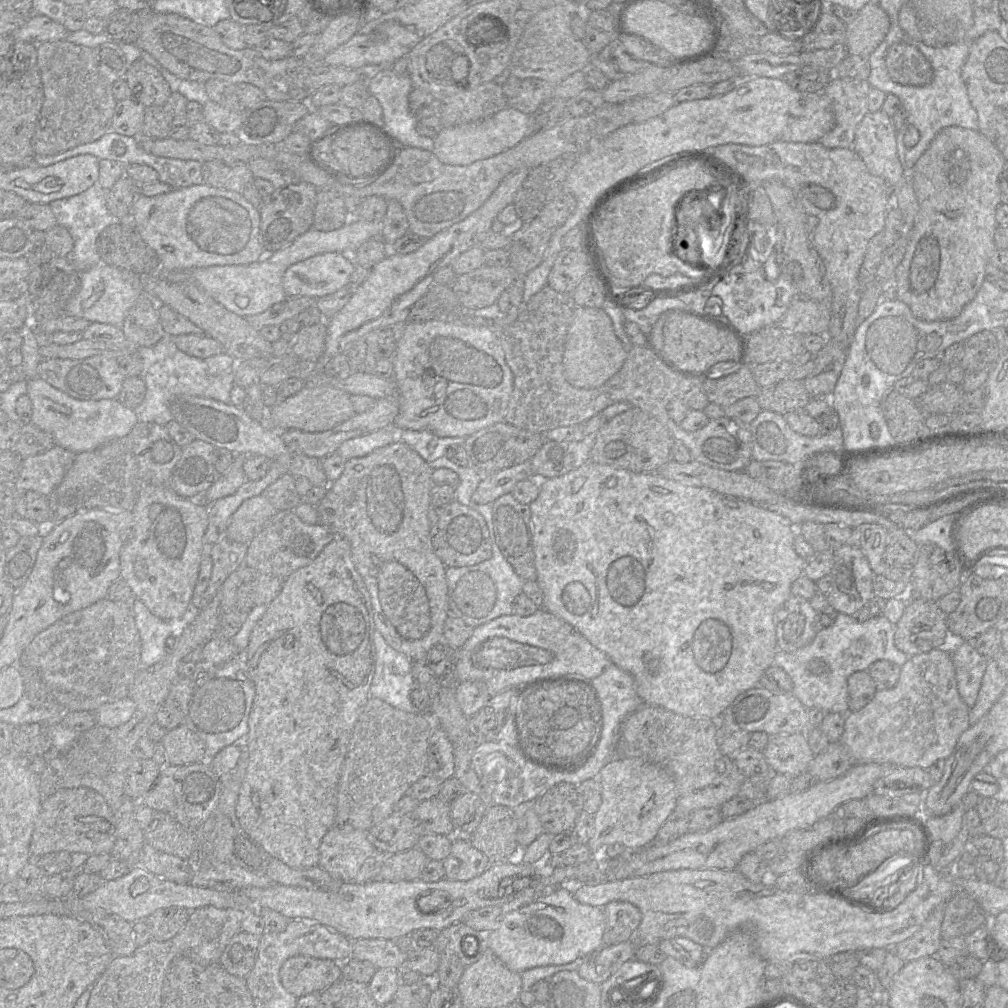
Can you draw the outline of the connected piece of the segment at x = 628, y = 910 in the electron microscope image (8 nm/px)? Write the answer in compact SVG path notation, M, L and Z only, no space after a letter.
M625 901L609 902L603 910L606 916L603 946L633 940L634 933L642 919L640 910Z

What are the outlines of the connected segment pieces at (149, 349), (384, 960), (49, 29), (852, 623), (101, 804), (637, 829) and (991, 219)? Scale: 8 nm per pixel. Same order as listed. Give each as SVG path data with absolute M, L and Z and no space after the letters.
M165 335L153 346L139 346L136 353L143 364L140 377L146 386L143 401L133 409L139 422L153 422L165 426L173 420L169 408L170 401L180 394L211 398L230 404L230 391L234 386L233 372L217 376L210 375L205 361L181 351L176 346L173 337Z
M359 939L354 942L352 956L371 963L376 969L398 968L407 958L391 939Z
M34 15L11 36L16 41L23 41L38 45L48 41L64 40L69 32L63 24L56 22L47 16Z
M837 613L837 616L828 627L822 627L815 638L808 645L793 653L778 649L774 656L773 665L782 668L793 683L792 694L808 708L818 708L826 713L837 712L847 714L849 711L847 681L851 674L857 671L867 671L869 666L878 660L888 660L902 666L909 658L898 650L894 644L896 624L884 616L870 616L865 622L858 622L852 616Z
M91 788L58 790L42 800L30 842L31 859L58 851L111 854L115 844L114 813L103 796Z
M614 758L598 775L601 804L593 815L594 833L586 844L593 855L608 844L623 844L627 850L640 850L650 845L660 827L676 808L675 781L664 768L639 758Z
M950 126L942 129L932 140L929 147L920 156L910 173L907 173L919 203L919 211L914 220L914 225L909 234L908 245L901 263L895 271L896 299L904 302L912 314L924 321L941 321L957 317L963 308L973 300L985 280L985 268L997 249L994 233L998 227L995 214L1001 201L999 177L1006 159L999 149L982 133L962 127Z

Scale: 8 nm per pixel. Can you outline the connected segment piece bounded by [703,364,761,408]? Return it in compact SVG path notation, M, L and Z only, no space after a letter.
M744 365L739 371L718 379L703 380L703 388L709 403L715 403L722 408L745 398L756 397L761 387L754 379L752 366Z

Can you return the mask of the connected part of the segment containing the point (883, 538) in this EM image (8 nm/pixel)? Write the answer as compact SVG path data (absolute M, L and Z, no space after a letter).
M863 523L854 529L854 543L862 550L874 575L883 575L888 568L884 561L888 532L879 524L869 523Z

